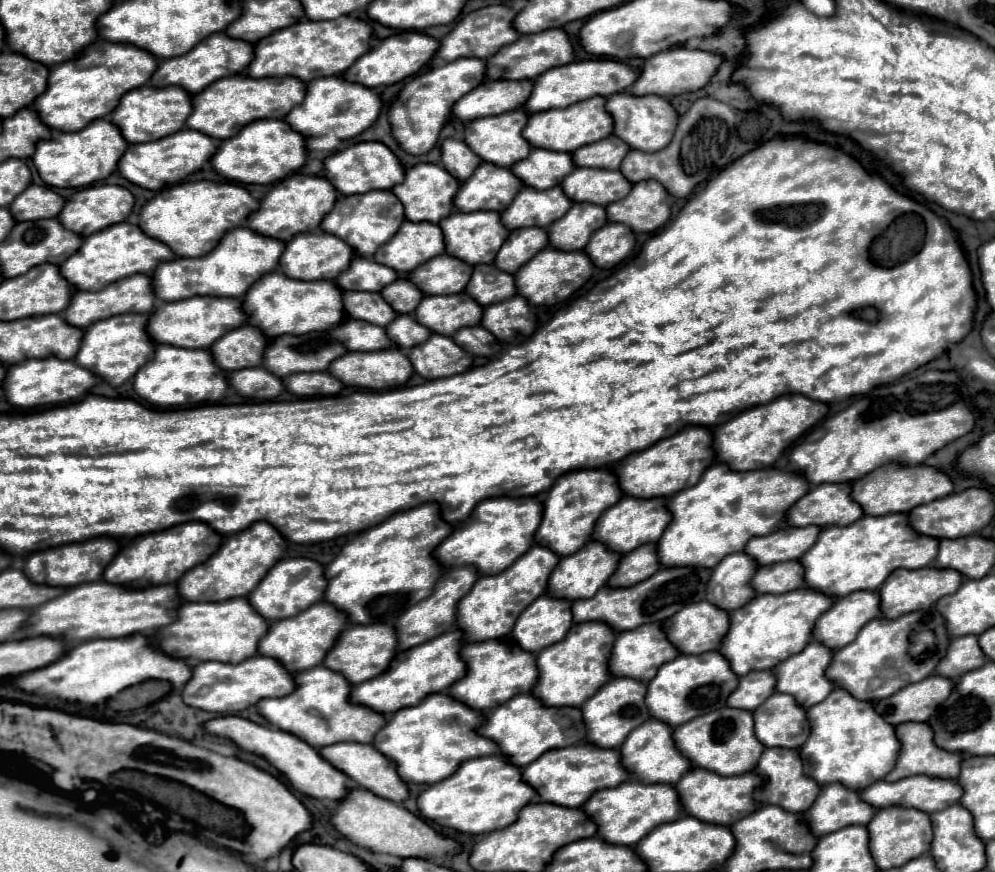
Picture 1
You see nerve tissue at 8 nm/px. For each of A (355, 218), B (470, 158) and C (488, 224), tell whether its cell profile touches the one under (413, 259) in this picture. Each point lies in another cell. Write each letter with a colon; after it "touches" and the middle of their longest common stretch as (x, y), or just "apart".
A: touches (388, 240)
B: apart
C: touches (444, 237)

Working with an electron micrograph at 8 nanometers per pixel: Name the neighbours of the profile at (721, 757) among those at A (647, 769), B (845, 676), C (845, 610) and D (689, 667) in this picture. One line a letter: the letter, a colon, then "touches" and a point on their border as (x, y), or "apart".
A: touches (679, 749)
B: apart
C: apart
D: touches (700, 716)

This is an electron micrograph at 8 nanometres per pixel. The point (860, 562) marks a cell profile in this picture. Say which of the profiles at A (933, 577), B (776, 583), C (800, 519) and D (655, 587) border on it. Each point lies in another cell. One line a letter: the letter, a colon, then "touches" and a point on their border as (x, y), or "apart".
A: touches (904, 568)
B: touches (804, 572)
C: touches (844, 524)
D: apart

